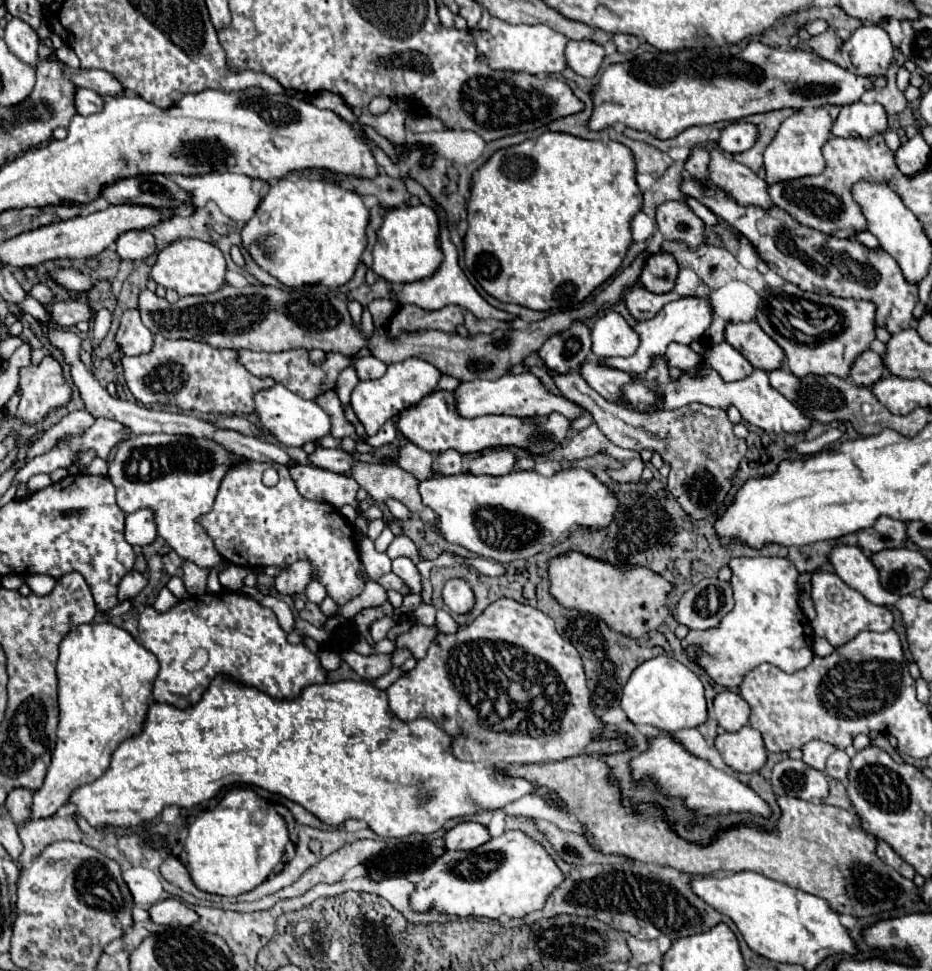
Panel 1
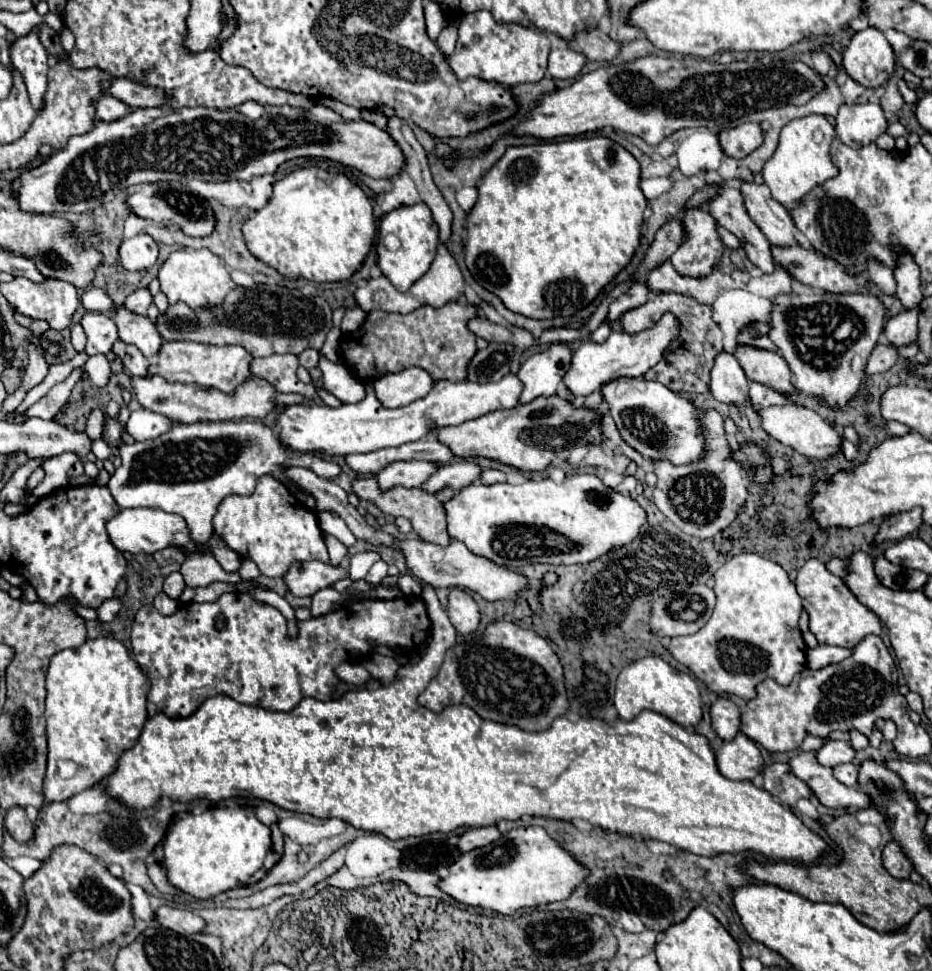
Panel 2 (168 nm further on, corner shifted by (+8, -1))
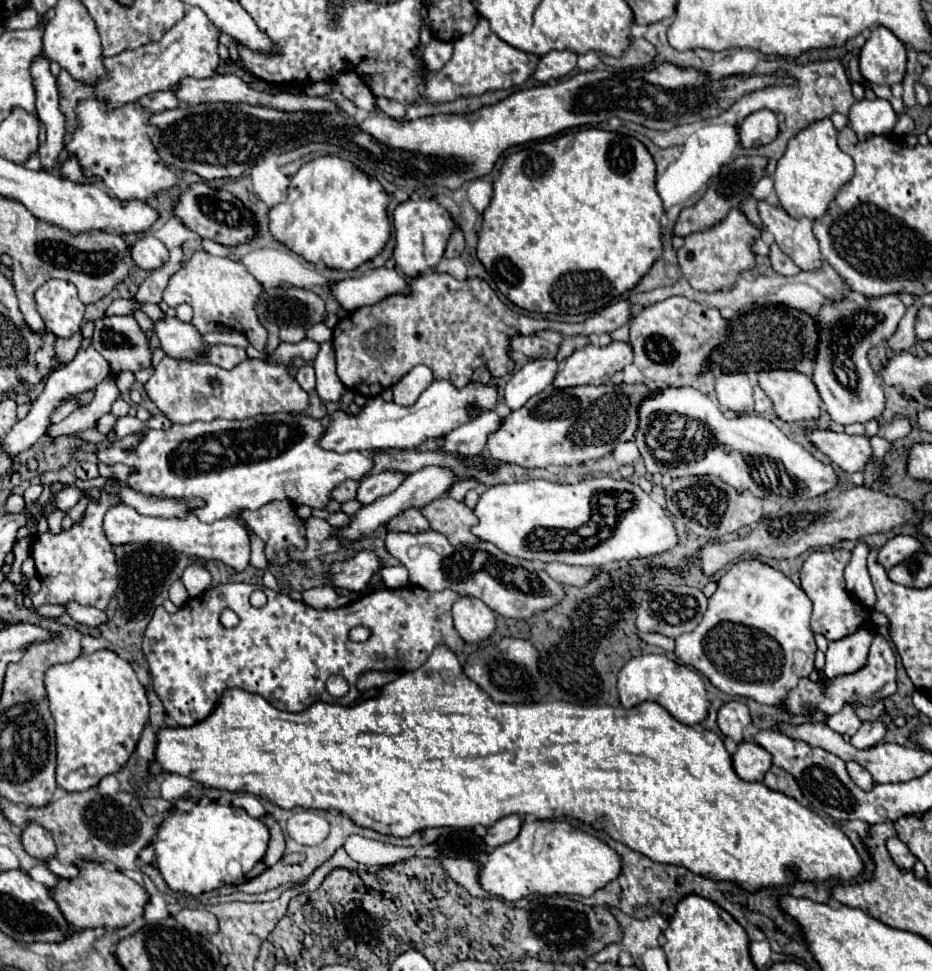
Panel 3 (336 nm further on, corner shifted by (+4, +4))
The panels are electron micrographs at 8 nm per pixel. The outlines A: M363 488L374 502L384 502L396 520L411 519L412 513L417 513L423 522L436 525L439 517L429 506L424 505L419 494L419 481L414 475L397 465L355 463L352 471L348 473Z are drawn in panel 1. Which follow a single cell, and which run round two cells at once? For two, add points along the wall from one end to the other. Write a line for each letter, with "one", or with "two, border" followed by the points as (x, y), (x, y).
A: two, border (385, 503), (389, 498), (398, 499), (411, 513)

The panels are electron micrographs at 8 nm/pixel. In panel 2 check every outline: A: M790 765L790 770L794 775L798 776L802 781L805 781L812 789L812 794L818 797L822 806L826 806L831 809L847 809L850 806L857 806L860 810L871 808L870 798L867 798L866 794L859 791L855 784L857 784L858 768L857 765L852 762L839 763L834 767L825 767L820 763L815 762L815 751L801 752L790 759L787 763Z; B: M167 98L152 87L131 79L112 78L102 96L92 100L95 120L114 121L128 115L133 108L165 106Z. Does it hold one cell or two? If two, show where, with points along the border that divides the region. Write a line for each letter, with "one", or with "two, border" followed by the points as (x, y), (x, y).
A: two, border (831, 767), (832, 773), (843, 784), (854, 786)
B: two, border (103, 94), (109, 94), (118, 98), (132, 108)

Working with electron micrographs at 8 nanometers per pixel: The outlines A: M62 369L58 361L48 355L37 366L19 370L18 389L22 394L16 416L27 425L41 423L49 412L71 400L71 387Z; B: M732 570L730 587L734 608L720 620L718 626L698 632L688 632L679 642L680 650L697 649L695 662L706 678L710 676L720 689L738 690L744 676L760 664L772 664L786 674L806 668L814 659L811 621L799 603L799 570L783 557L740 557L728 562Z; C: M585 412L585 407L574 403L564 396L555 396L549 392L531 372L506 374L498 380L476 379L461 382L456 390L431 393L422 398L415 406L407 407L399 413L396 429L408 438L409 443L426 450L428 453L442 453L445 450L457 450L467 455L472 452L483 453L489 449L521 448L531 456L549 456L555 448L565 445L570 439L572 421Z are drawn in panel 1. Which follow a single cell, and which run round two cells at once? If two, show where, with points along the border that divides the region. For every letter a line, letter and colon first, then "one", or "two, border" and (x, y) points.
A: one
B: one
C: two, border (453, 392), (455, 411), (463, 417), (489, 413), (544, 416), (558, 412), (571, 421)

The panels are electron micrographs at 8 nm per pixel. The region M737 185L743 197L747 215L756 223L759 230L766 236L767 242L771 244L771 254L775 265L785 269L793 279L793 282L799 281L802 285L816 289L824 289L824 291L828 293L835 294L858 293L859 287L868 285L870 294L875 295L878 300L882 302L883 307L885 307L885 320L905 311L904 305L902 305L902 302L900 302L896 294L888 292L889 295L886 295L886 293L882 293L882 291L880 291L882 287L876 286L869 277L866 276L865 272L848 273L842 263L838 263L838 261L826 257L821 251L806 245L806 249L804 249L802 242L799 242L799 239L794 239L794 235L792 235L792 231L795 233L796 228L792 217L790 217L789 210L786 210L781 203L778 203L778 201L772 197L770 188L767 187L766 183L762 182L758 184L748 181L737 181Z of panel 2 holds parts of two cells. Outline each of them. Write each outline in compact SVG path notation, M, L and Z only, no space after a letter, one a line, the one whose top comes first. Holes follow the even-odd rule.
M737 181L737 185L747 215L766 236L767 242L775 246L791 246L799 242L792 235L796 228L789 210L772 197L766 183Z
M798 242L796 245L791 246L775 246L771 245L771 254L773 261L777 267L782 267L785 269L794 281L799 281L802 285L807 285L808 287L814 287L816 289L824 289L828 293L835 294L853 294L858 293L858 288L864 285L868 285L870 288L870 294L875 295L880 302L882 302L883 307L885 307L886 313L884 314L885 320L898 315L902 311L905 311L904 305L900 302L896 294L888 292L882 293L880 291L882 287L876 286L865 272L863 273L848 273L846 267L842 263L838 263L830 257L823 255L821 251L813 249L805 245L802 247L802 242Z

